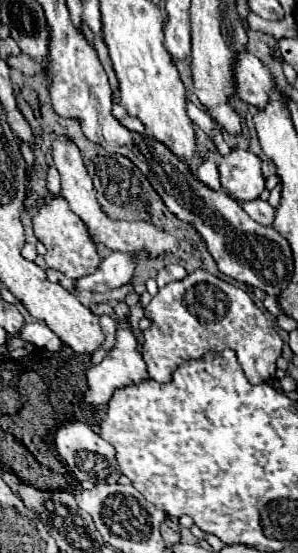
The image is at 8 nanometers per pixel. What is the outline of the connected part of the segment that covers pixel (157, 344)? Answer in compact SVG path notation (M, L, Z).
M198 269L190 273L186 279L164 285L150 301L148 307L144 307L146 317L152 321L152 325L144 331L144 345L142 345L142 357L148 367L150 379L158 383L168 383L172 379L172 373L190 359L202 359L208 351L222 353L226 349L236 351L236 359L246 375L246 379L252 385L266 383L274 371L276 371L276 359L282 353L282 339L274 331L272 323L266 319L266 315L254 305L254 301L248 297L246 291L240 287L222 281L214 275L210 275L204 269Z

